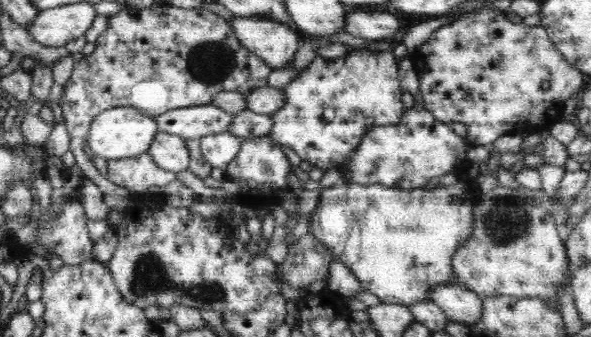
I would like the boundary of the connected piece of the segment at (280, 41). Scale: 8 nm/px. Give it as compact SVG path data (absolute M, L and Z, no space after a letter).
M236 17L230 22L234 36L266 65L284 69L298 51L300 32L270 17Z

